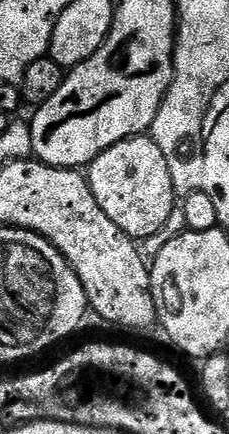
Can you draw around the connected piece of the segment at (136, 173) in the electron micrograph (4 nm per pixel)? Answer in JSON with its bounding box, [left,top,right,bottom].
[87,136,175,239]

